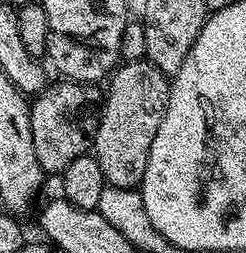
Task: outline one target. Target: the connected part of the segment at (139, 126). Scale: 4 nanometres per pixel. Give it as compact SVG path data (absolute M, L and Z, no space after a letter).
M145 58L121 63L111 73L107 84L108 92L106 88L102 96L100 119L96 121L94 155L98 166L102 166L105 185L113 188L139 189L142 178L146 174L146 158L150 158L150 142L154 142L154 134L158 134L158 126L168 105L170 80L162 70L158 70Z

